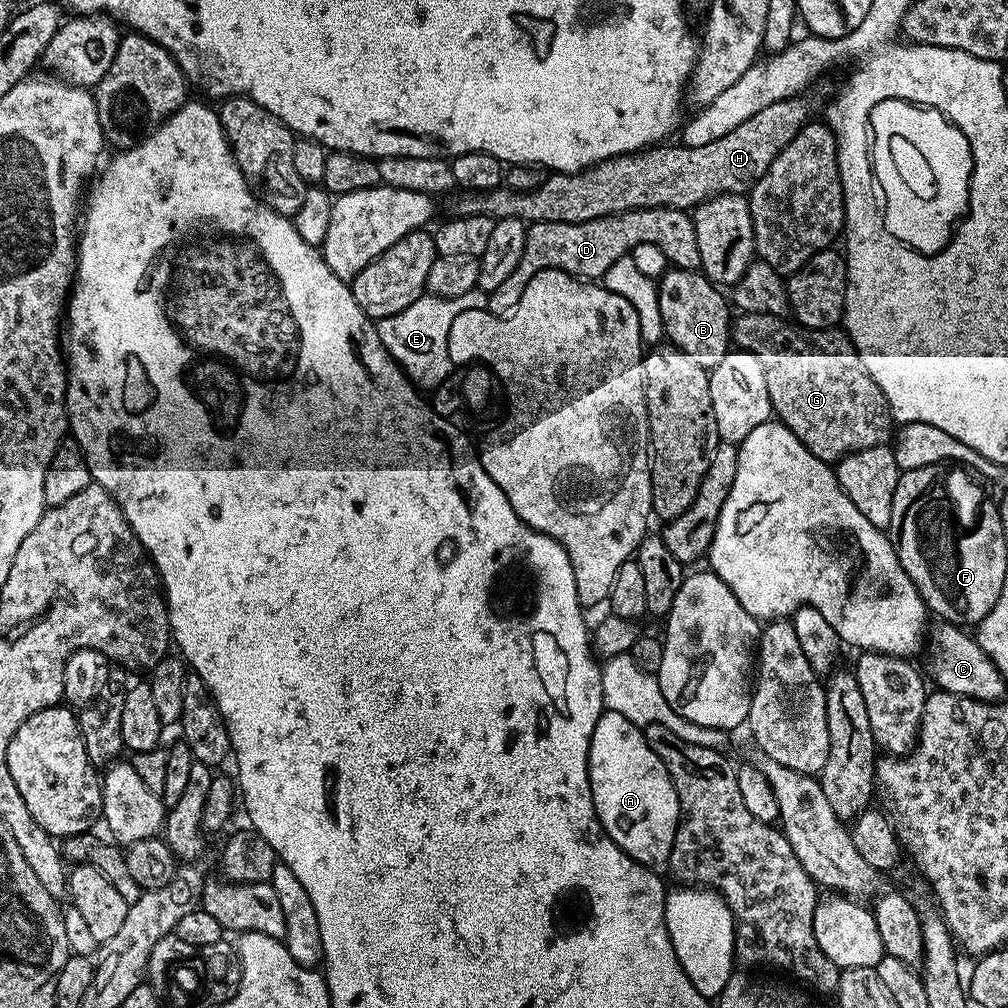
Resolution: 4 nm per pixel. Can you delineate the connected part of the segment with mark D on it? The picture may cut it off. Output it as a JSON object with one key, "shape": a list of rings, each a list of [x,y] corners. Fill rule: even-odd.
{"shape":[[[643,208],[623,212],[621,216],[607,216],[577,224],[542,222],[529,227],[526,246],[522,250],[522,258],[518,258],[518,266],[514,266],[514,274],[510,274],[498,290],[488,293],[488,312],[495,316],[507,316],[518,306],[526,290],[526,282],[547,268],[557,268],[577,278],[603,278],[618,258],[629,255],[632,248],[639,244],[658,246],[658,250],[666,254],[669,265],[685,270],[700,268],[694,222],[682,208]]]}

